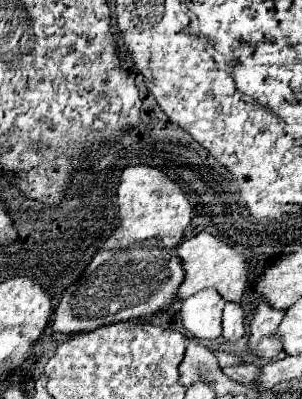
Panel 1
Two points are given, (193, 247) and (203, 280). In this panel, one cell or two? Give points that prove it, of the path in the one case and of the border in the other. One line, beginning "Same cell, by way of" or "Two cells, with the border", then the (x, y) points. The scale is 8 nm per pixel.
Same cell, by way of (208, 261)

